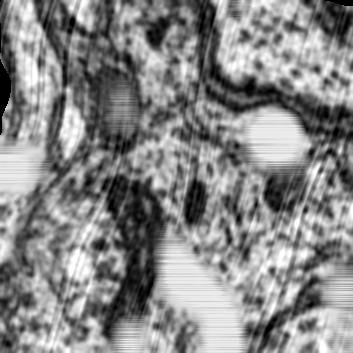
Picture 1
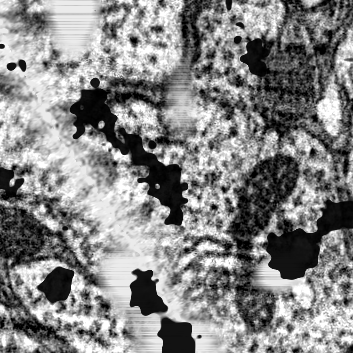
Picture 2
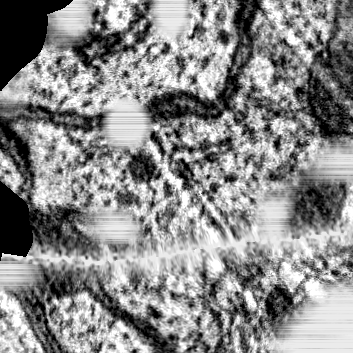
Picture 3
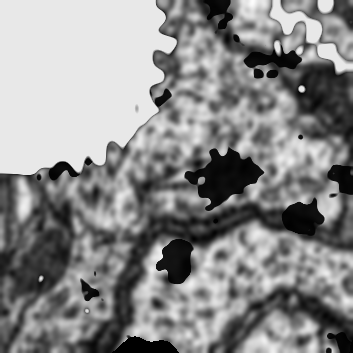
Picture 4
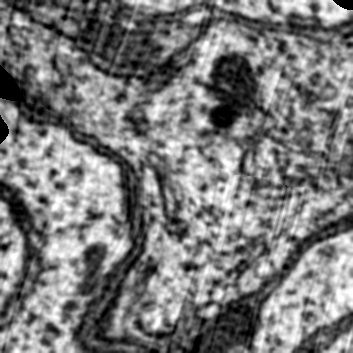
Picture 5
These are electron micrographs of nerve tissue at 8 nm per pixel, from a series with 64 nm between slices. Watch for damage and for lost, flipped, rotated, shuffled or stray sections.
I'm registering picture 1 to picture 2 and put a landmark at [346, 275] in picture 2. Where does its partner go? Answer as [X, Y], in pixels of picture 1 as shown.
[25, 287]

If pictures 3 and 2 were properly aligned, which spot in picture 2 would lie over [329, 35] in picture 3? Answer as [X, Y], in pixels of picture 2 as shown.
[279, 25]

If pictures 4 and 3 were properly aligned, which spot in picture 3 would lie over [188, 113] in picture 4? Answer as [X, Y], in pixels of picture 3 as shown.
[196, 235]

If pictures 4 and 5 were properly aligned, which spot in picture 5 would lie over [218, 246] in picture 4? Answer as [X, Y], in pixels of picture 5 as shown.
[105, 208]

